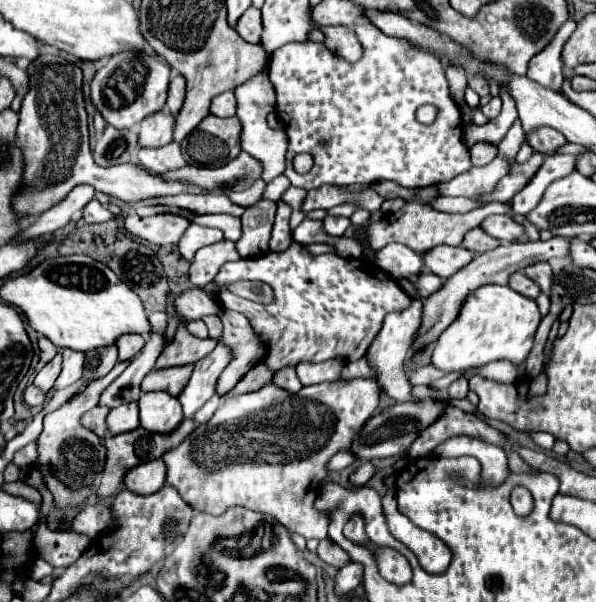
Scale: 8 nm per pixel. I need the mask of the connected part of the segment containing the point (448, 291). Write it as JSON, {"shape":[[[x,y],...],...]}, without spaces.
{"shape":[[[551,237],[549,241],[515,241],[509,245],[499,245],[487,253],[479,253],[469,265],[465,265],[461,271],[457,271],[453,277],[445,279],[443,287],[429,295],[423,301],[423,321],[413,341],[413,351],[427,349],[433,341],[439,339],[439,335],[457,319],[459,309],[469,293],[473,293],[477,287],[487,283],[507,285],[509,275],[513,275],[519,269],[525,269],[527,265],[533,265],[537,261],[549,261],[551,257],[569,257],[569,237]]]}

